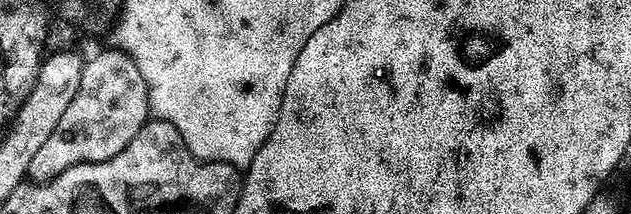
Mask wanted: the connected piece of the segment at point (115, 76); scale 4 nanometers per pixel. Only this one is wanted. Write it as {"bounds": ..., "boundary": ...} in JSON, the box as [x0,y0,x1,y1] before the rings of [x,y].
{"bounds":[28,51,150,184],"boundary":[[[108,51],[97,52],[82,63],[79,90],[71,98],[71,106],[67,106],[47,142],[31,158],[28,179],[32,183],[47,184],[71,166],[111,159],[150,119],[149,96],[139,68],[125,52]]]}

